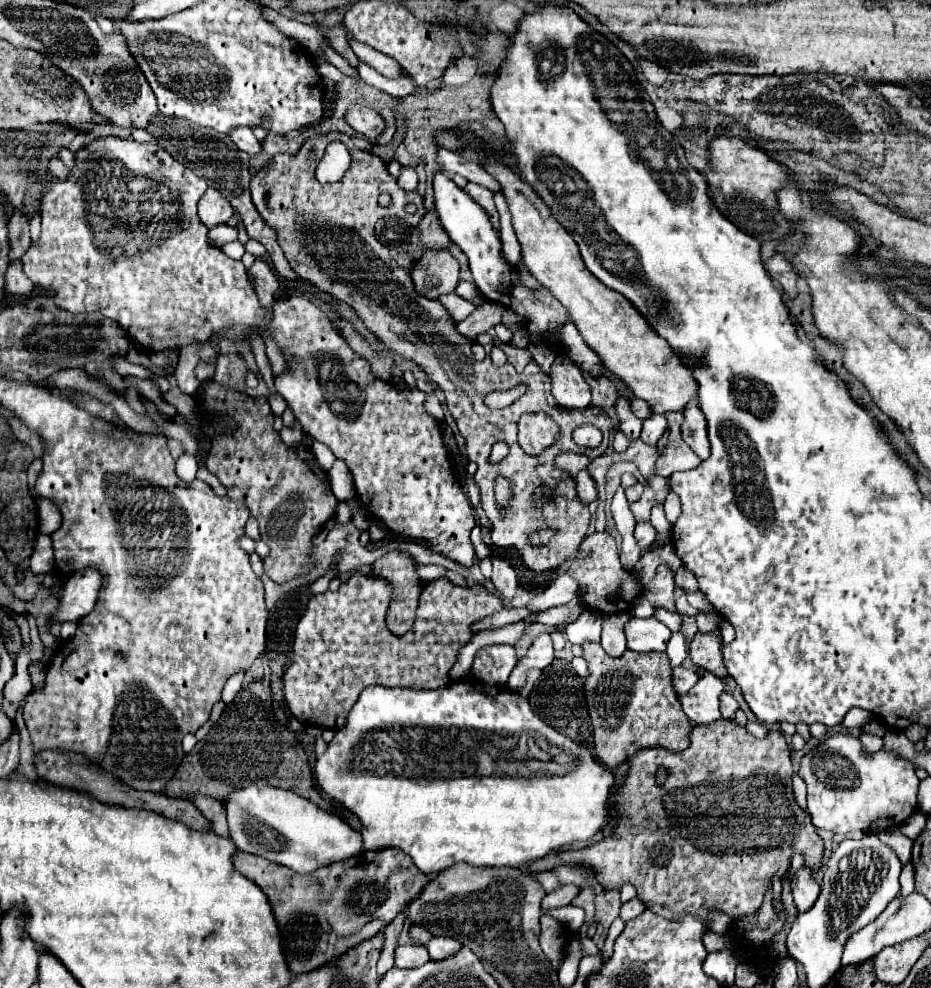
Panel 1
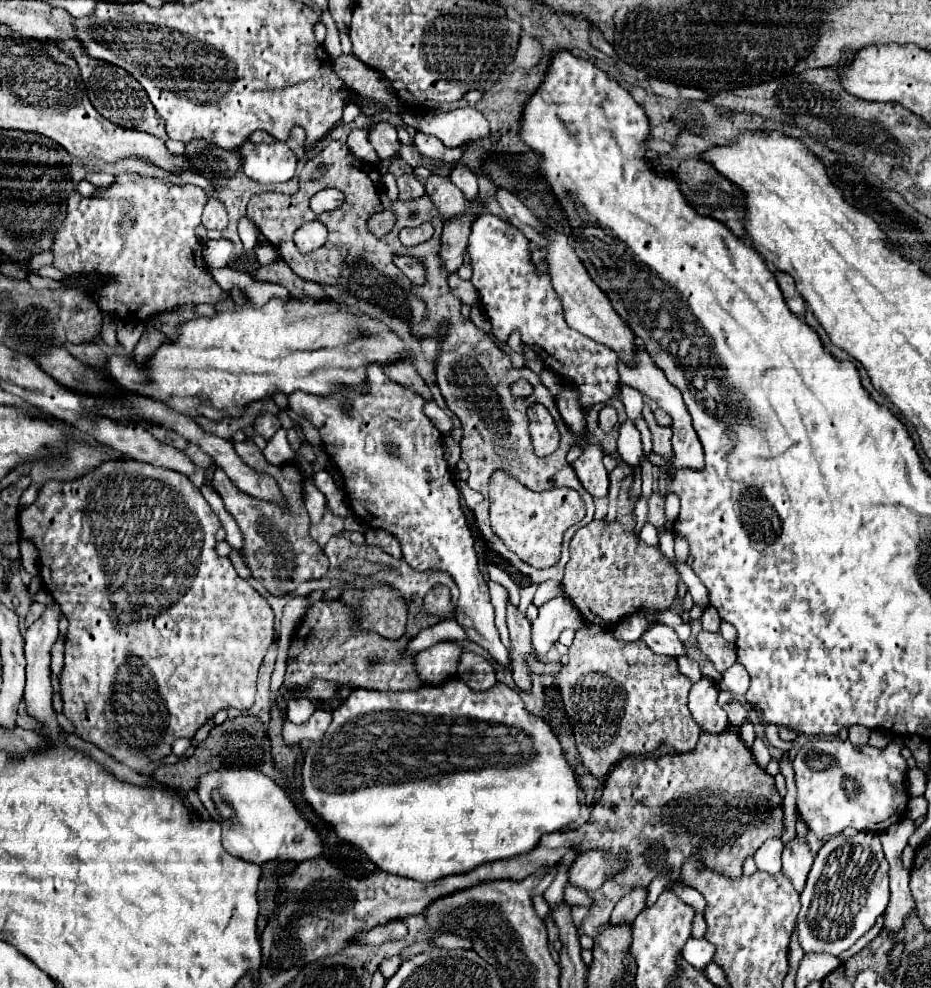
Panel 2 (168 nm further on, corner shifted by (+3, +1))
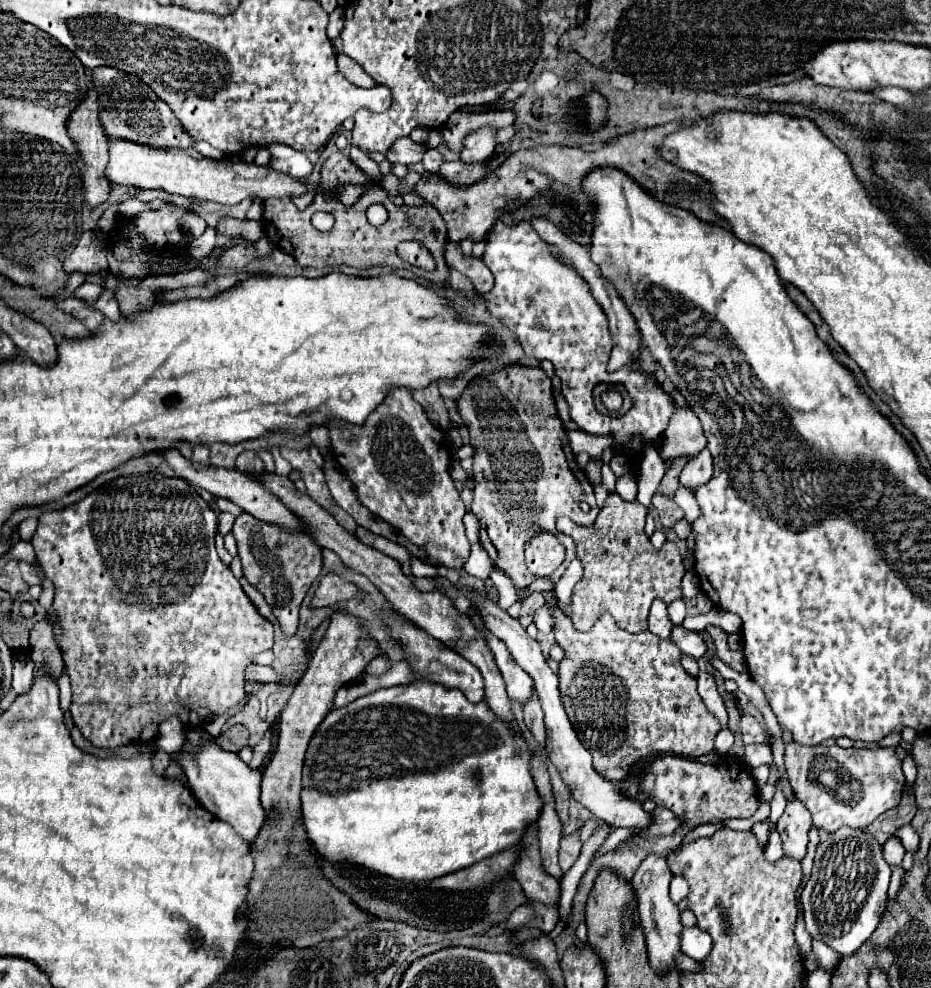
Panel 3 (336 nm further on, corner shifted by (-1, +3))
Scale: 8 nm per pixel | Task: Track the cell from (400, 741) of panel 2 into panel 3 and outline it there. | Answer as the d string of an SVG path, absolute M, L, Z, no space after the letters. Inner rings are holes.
M413 681L409 685L383 687L353 701L351 705L339 711L331 711L317 727L309 743L303 767L303 789L301 789L303 823L317 851L325 855L329 861L357 863L393 879L407 879L407 881L437 879L447 873L471 867L499 851L511 849L523 839L527 827L539 821L539 815L543 811L543 799L539 799L539 791L535 791L535 781L531 779L531 755L533 751L523 733L521 731L517 733L515 727L499 721L499 717L487 707L487 701L471 703L459 689L447 689L431 681Z

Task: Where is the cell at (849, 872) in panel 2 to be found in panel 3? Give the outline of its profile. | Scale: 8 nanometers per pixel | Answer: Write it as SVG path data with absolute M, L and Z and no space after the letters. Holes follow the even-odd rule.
M847 827L839 829L837 833L821 841L817 845L811 879L807 881L801 893L807 933L813 939L827 943L843 957L855 953L871 937L887 907L891 867L885 863L881 855L881 845L869 833L865 833L865 849L861 849L861 843L863 831L859 835L857 829Z

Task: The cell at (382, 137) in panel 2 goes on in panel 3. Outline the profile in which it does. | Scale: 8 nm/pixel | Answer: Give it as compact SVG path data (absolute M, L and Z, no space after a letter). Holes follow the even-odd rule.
M409 137L405 139L395 139L395 143L389 147L389 151L385 153L387 161L391 163L403 163L403 165L413 165L419 163L423 157L425 145L411 141Z

